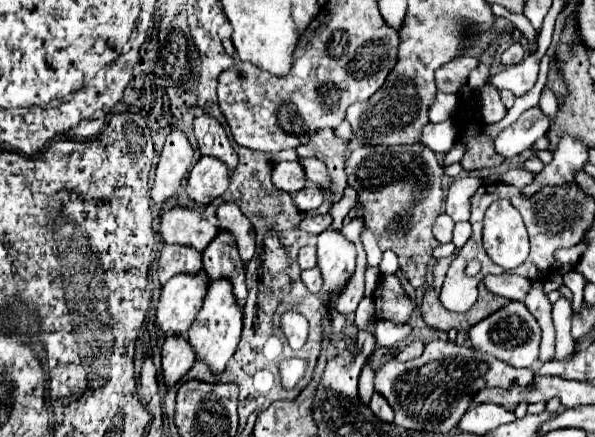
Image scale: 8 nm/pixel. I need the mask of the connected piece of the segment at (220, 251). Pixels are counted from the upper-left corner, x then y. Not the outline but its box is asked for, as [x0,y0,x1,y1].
[202,232,248,310]

